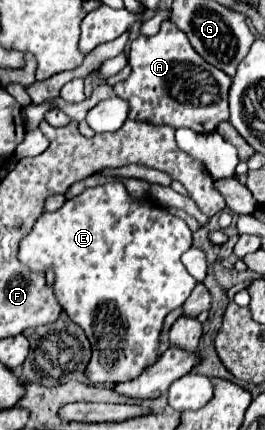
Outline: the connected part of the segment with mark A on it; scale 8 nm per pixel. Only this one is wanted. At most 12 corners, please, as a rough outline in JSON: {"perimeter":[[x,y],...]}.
{"perimeter":[[169,18],[131,42],[127,80],[23,108],[35,130],[53,108],[83,120],[121,98],[129,118],[213,132],[231,78]]}

